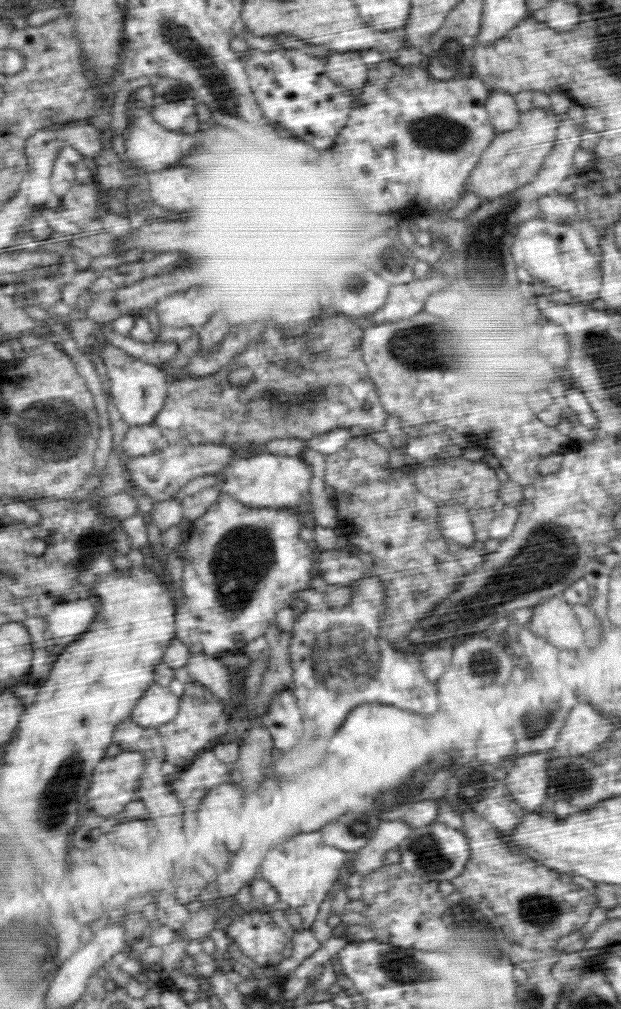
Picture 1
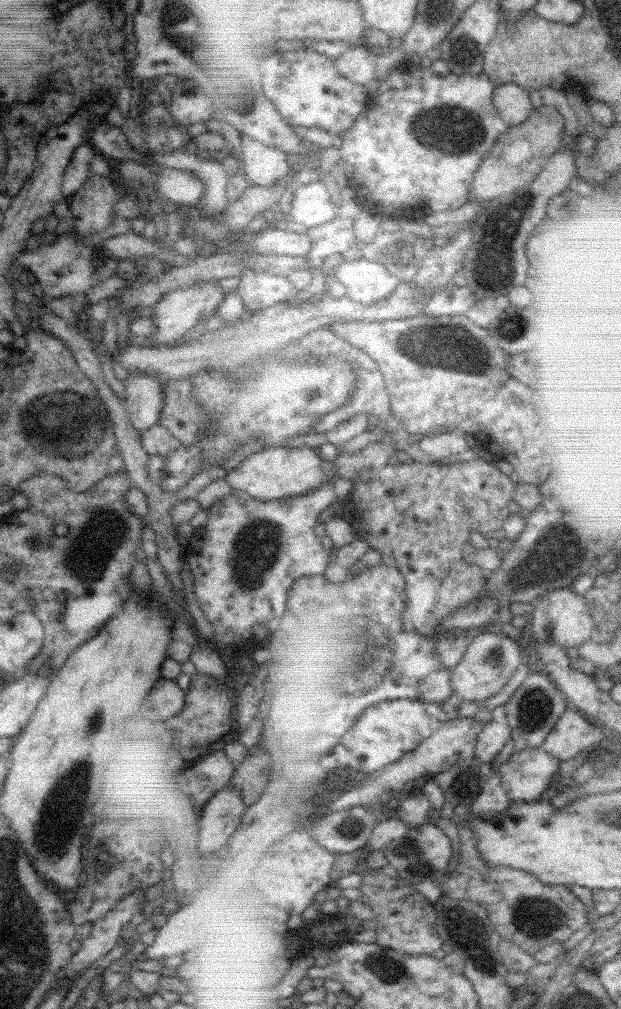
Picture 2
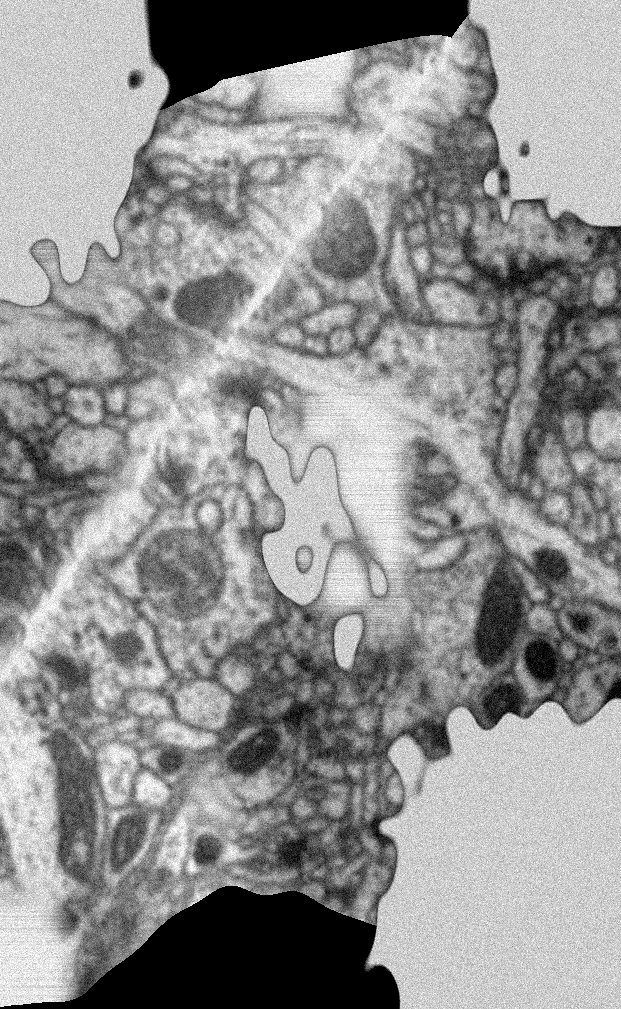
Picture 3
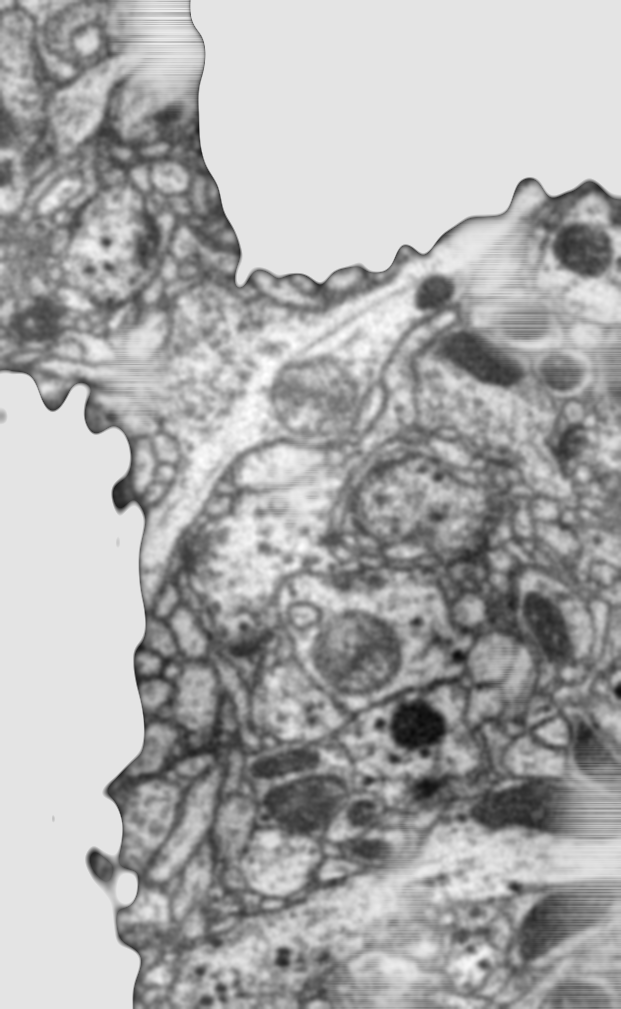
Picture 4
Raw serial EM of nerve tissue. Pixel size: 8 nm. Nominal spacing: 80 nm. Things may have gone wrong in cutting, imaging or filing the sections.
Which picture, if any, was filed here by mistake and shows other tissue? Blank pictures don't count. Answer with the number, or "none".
none

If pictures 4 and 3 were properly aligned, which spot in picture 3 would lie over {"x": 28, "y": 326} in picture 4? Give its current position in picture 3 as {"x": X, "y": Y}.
{"x": 427, "y": 180}

